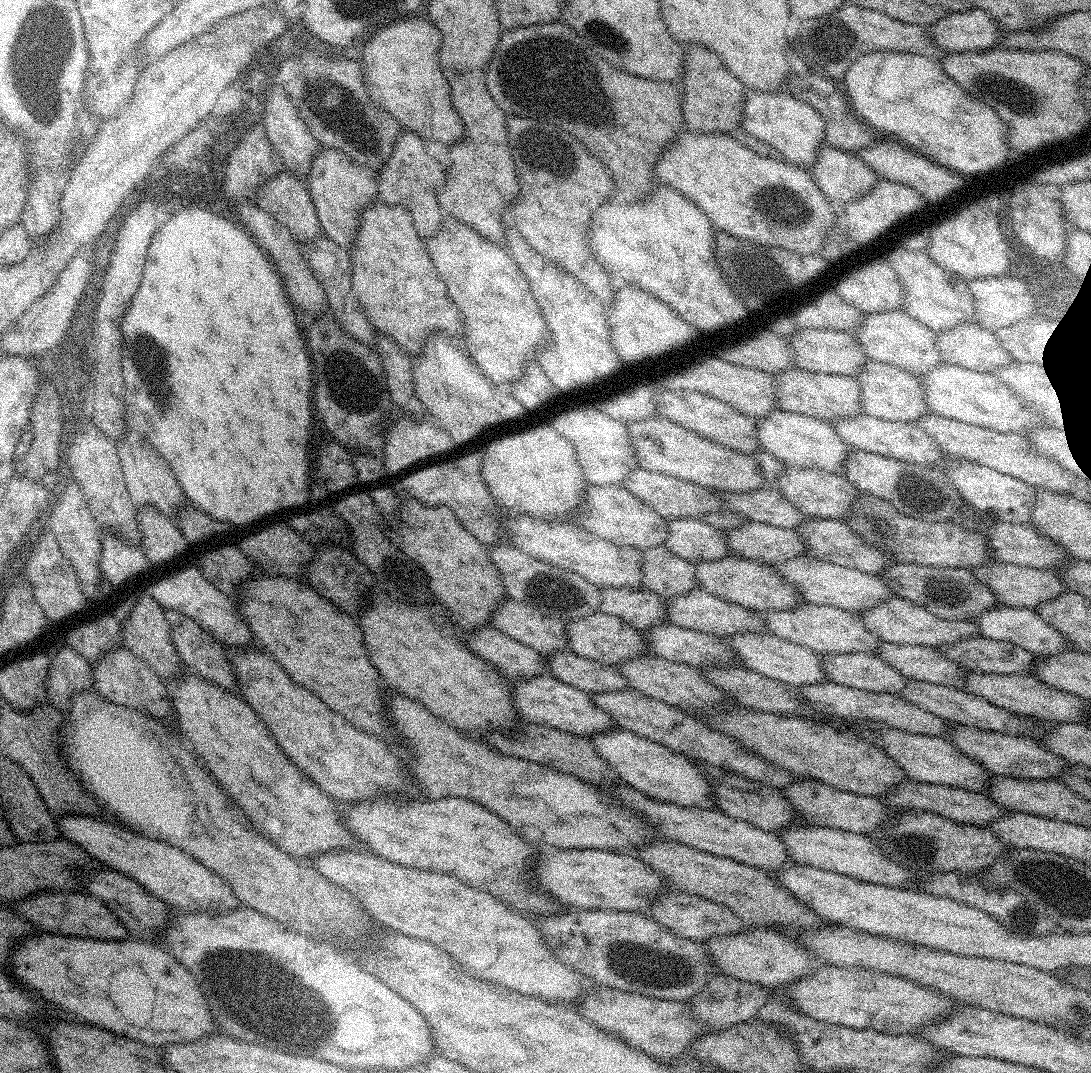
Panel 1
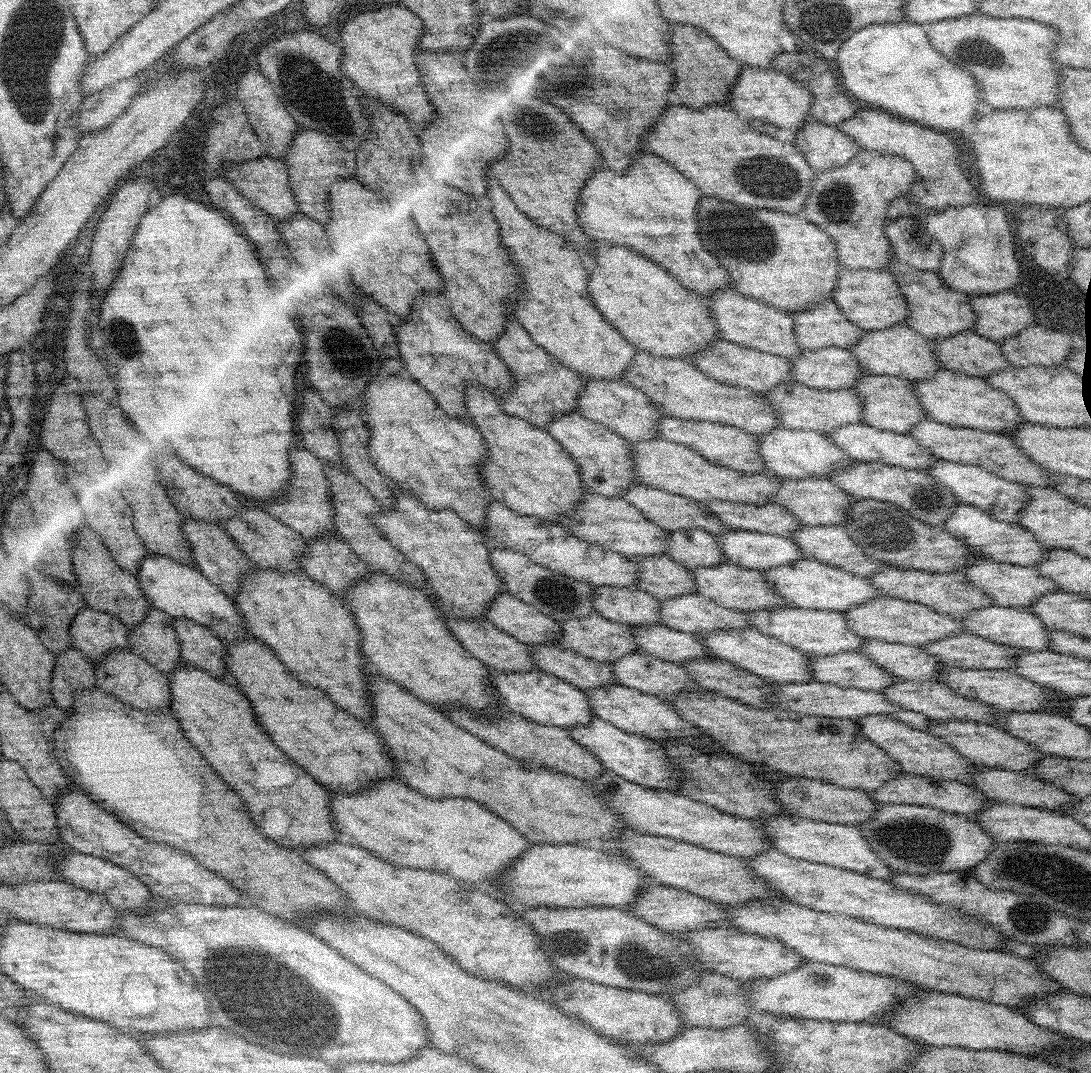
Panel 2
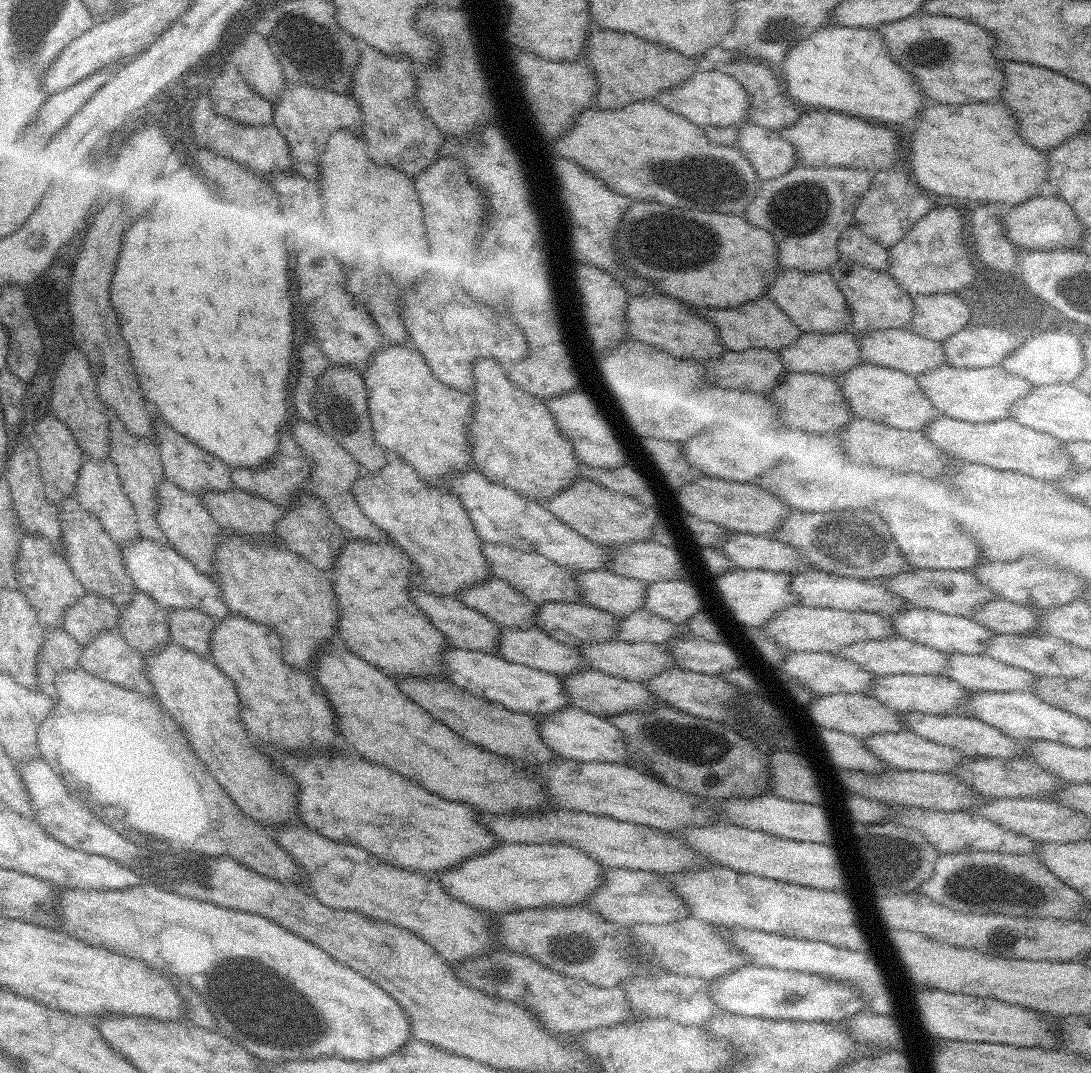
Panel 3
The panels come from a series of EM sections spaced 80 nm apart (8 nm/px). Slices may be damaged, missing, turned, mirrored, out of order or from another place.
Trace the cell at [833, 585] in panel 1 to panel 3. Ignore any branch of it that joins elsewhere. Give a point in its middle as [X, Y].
[745, 597]

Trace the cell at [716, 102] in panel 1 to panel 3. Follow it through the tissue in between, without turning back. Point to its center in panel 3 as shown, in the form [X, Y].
[633, 71]

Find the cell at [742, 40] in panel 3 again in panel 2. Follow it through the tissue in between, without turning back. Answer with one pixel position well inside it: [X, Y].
[824, 21]

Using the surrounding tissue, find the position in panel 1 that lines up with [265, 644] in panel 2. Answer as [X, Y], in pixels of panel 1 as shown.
[253, 637]

